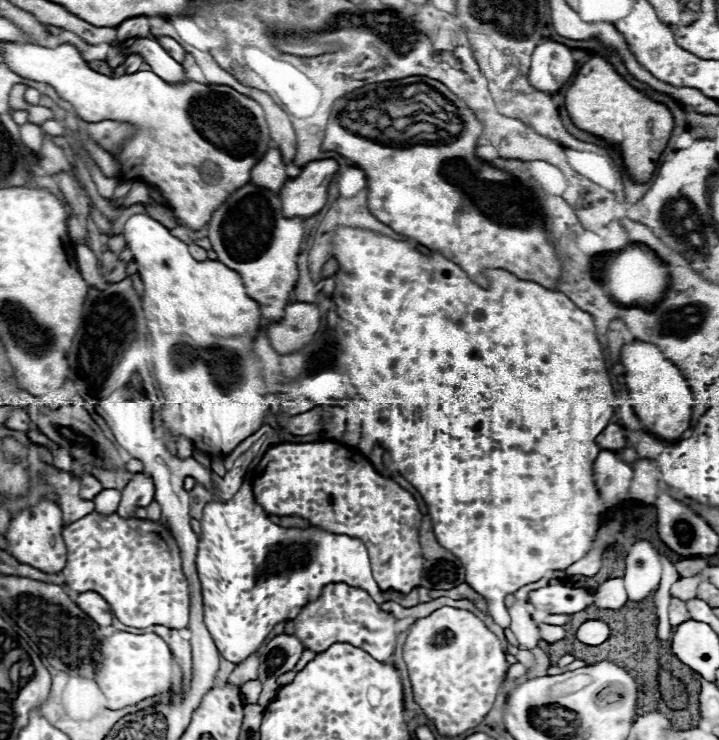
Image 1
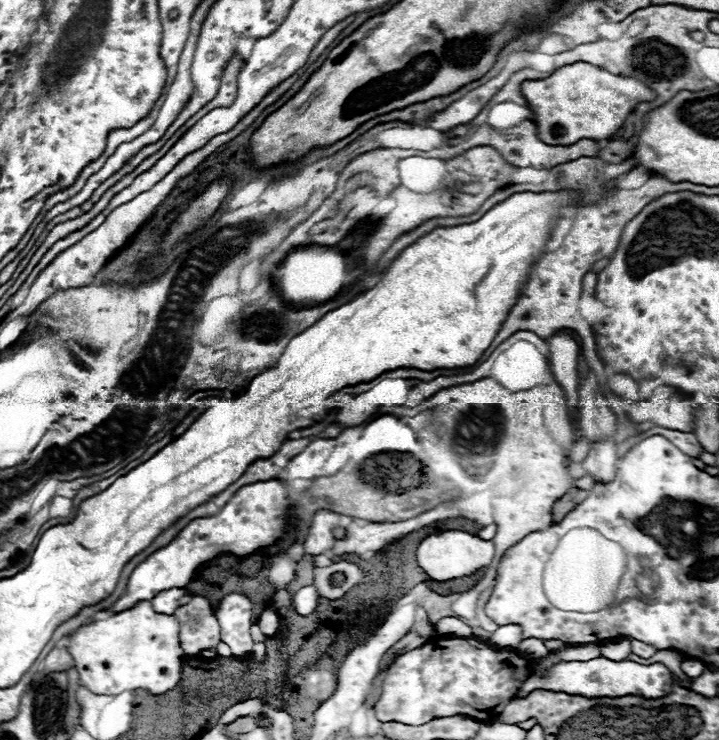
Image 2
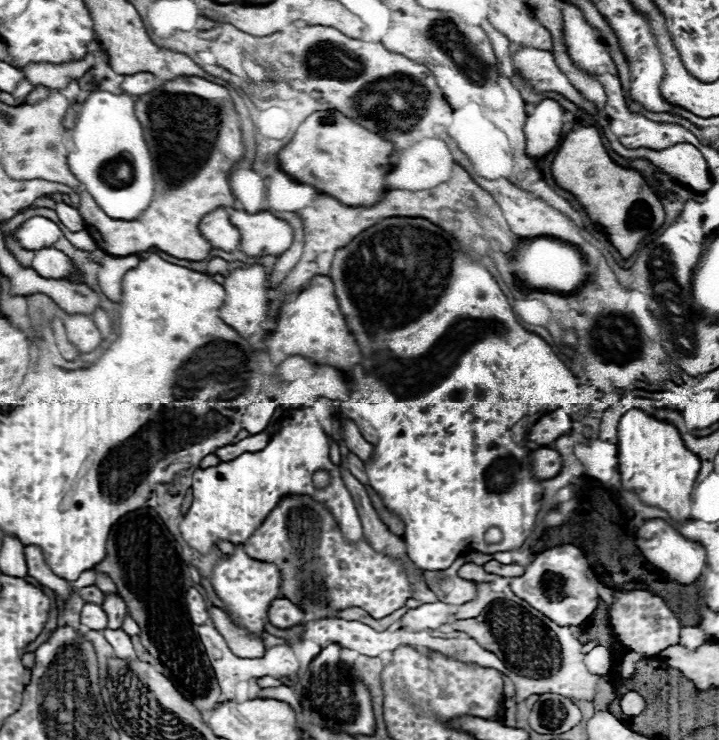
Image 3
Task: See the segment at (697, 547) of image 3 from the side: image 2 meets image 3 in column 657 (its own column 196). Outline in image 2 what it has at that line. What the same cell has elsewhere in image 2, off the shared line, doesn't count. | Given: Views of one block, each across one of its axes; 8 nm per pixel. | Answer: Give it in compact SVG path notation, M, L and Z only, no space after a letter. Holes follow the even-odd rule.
M266 480L242 486L222 510L210 518L192 520L170 544L152 552L144 562L140 562L128 578L126 592L108 608L112 612L122 612L136 604L136 600L152 600L156 592L164 588L186 588L192 580L194 570L212 560L218 554L248 556L262 546L274 544L286 530L286 508L290 506L286 498L284 484L280 480Z

